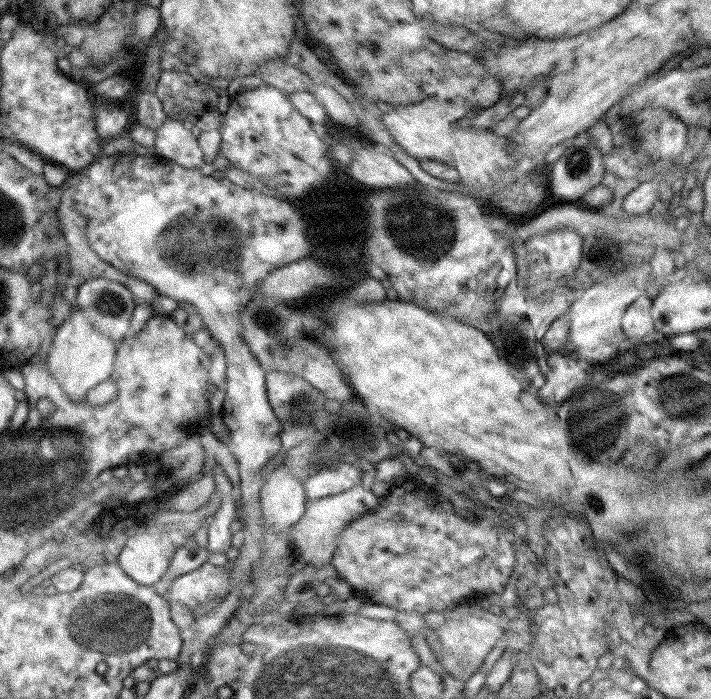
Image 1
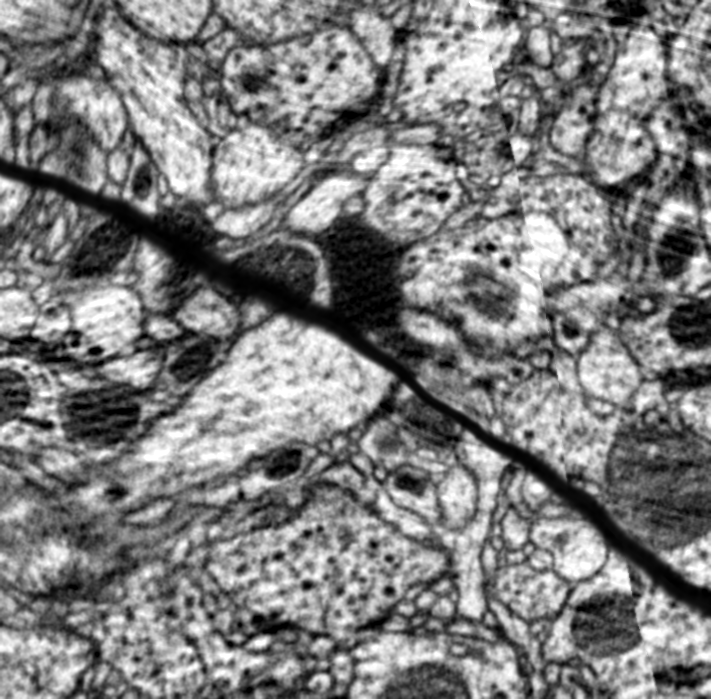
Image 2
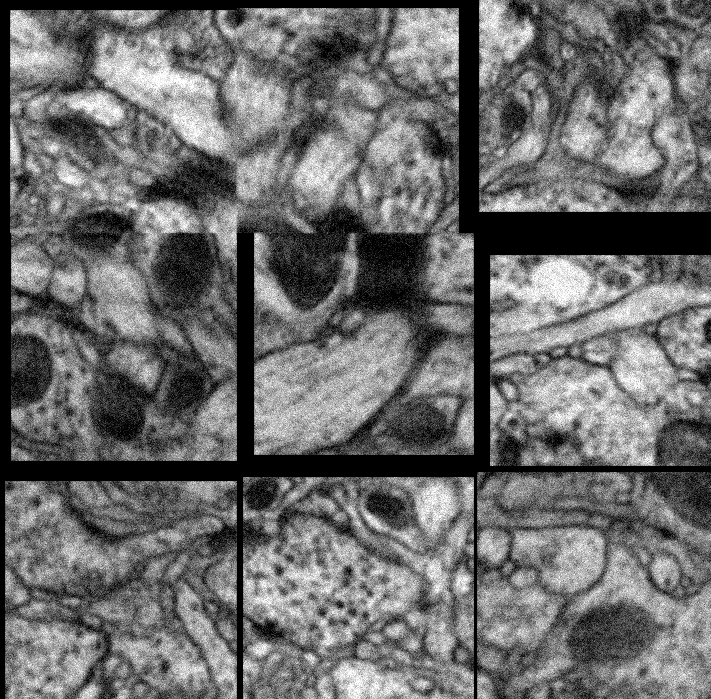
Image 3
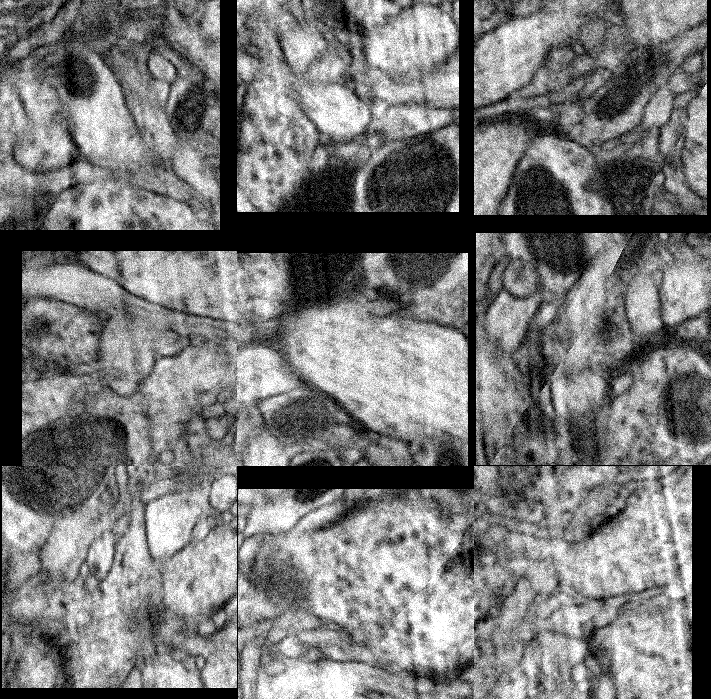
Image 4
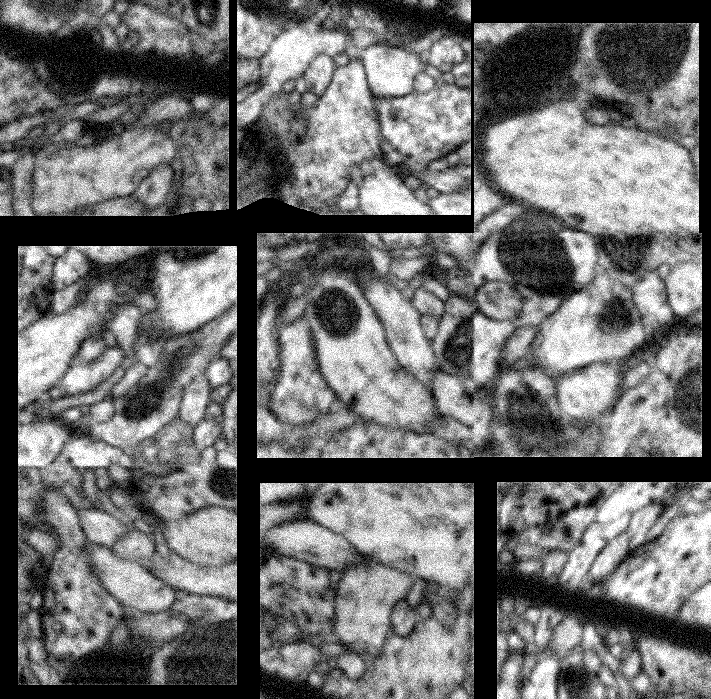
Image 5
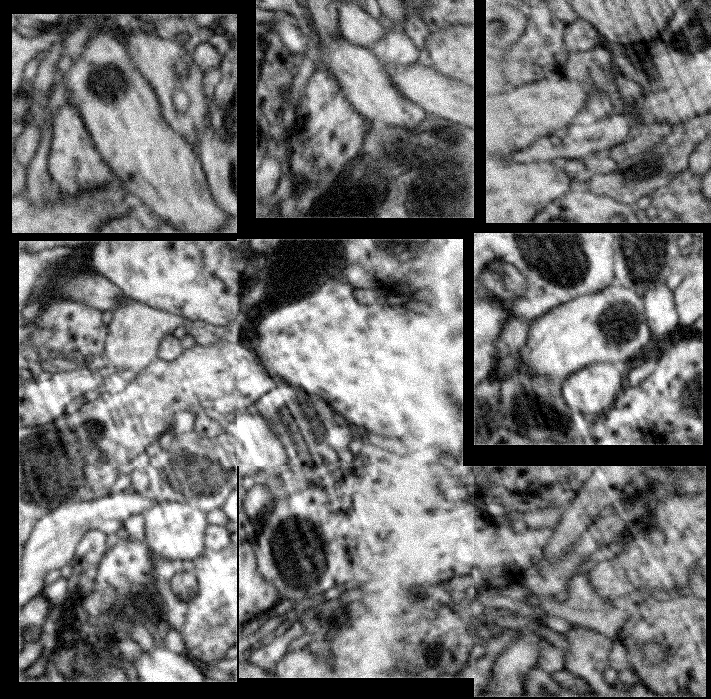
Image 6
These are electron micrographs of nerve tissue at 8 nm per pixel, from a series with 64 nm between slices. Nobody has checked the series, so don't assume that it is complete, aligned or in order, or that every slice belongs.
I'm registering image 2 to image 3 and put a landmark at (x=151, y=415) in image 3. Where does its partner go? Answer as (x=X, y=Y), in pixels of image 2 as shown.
(x=146, y=412)

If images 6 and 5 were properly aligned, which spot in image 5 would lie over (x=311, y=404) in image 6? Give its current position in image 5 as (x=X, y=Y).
(x=541, y=222)

